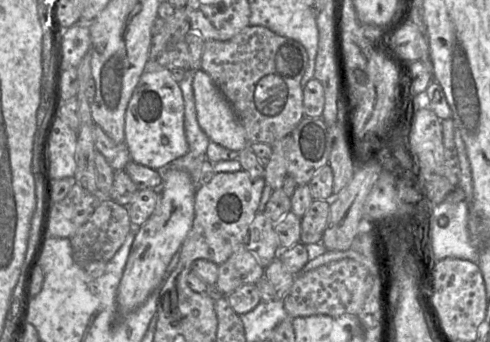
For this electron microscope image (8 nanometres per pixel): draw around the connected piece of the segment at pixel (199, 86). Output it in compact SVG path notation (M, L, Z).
M201 68L194 71L192 88L198 123L210 141L235 151L249 146L232 107Z

